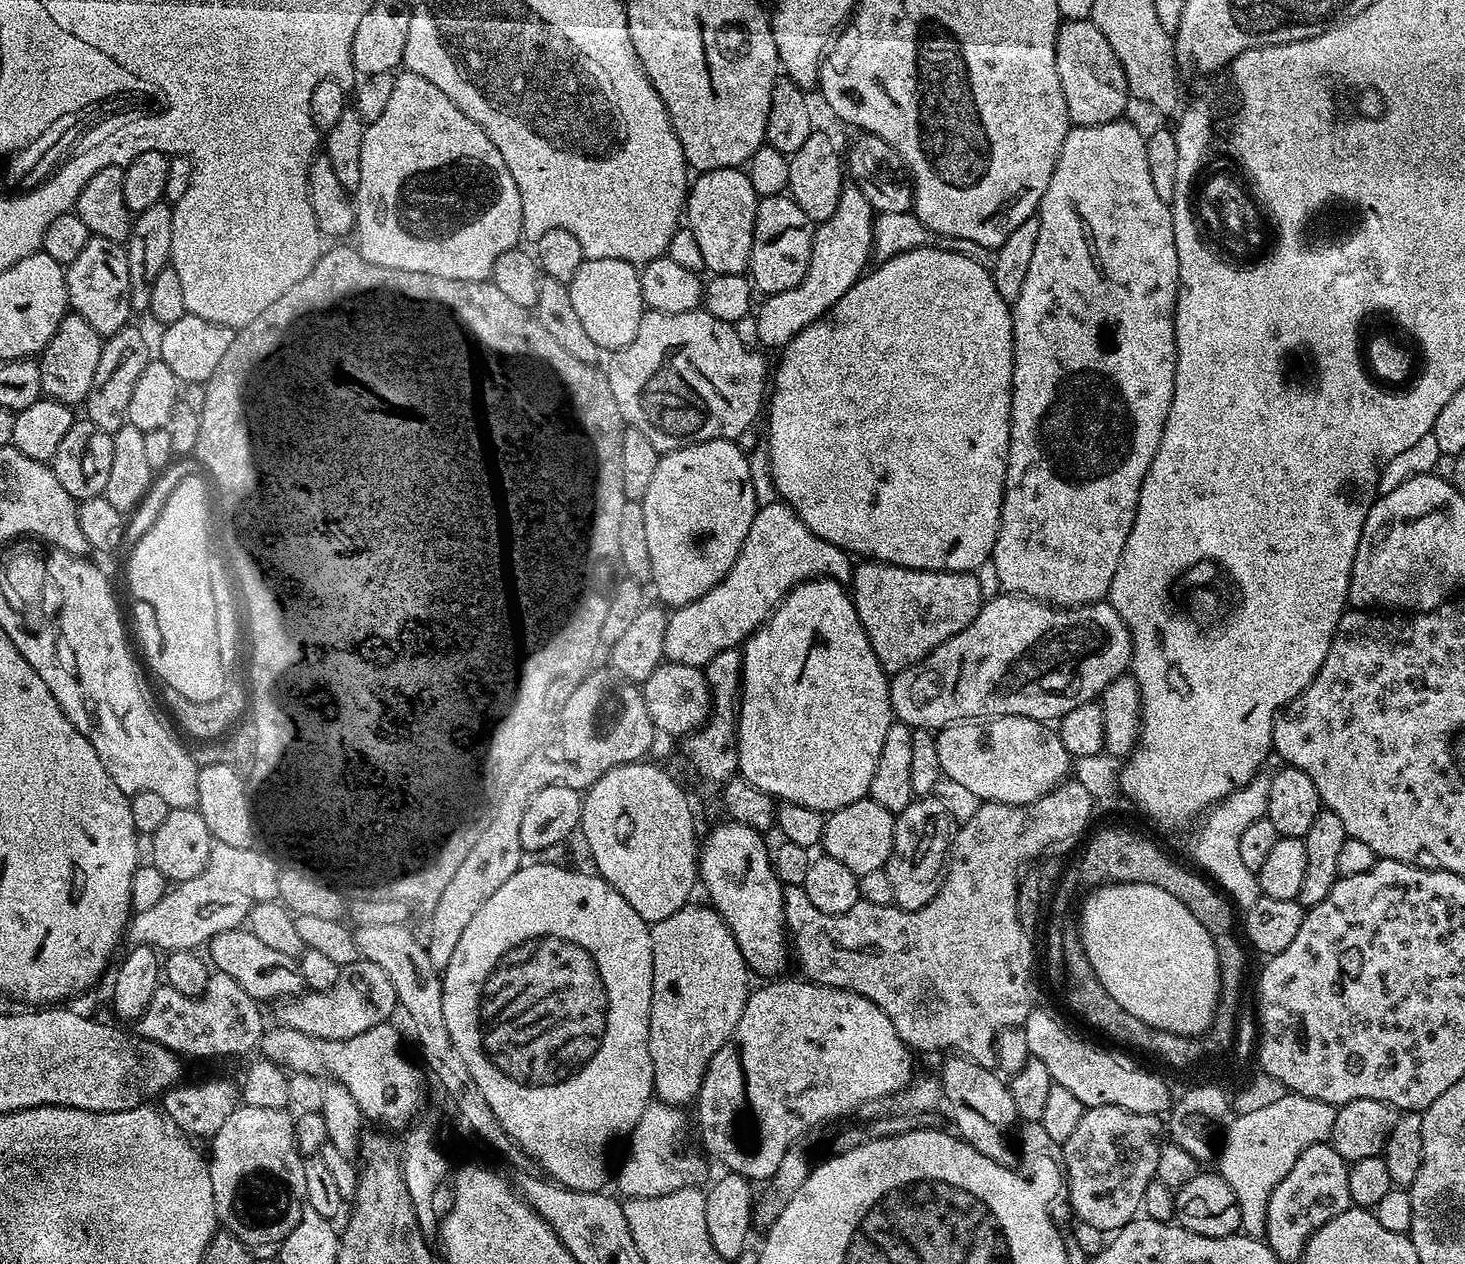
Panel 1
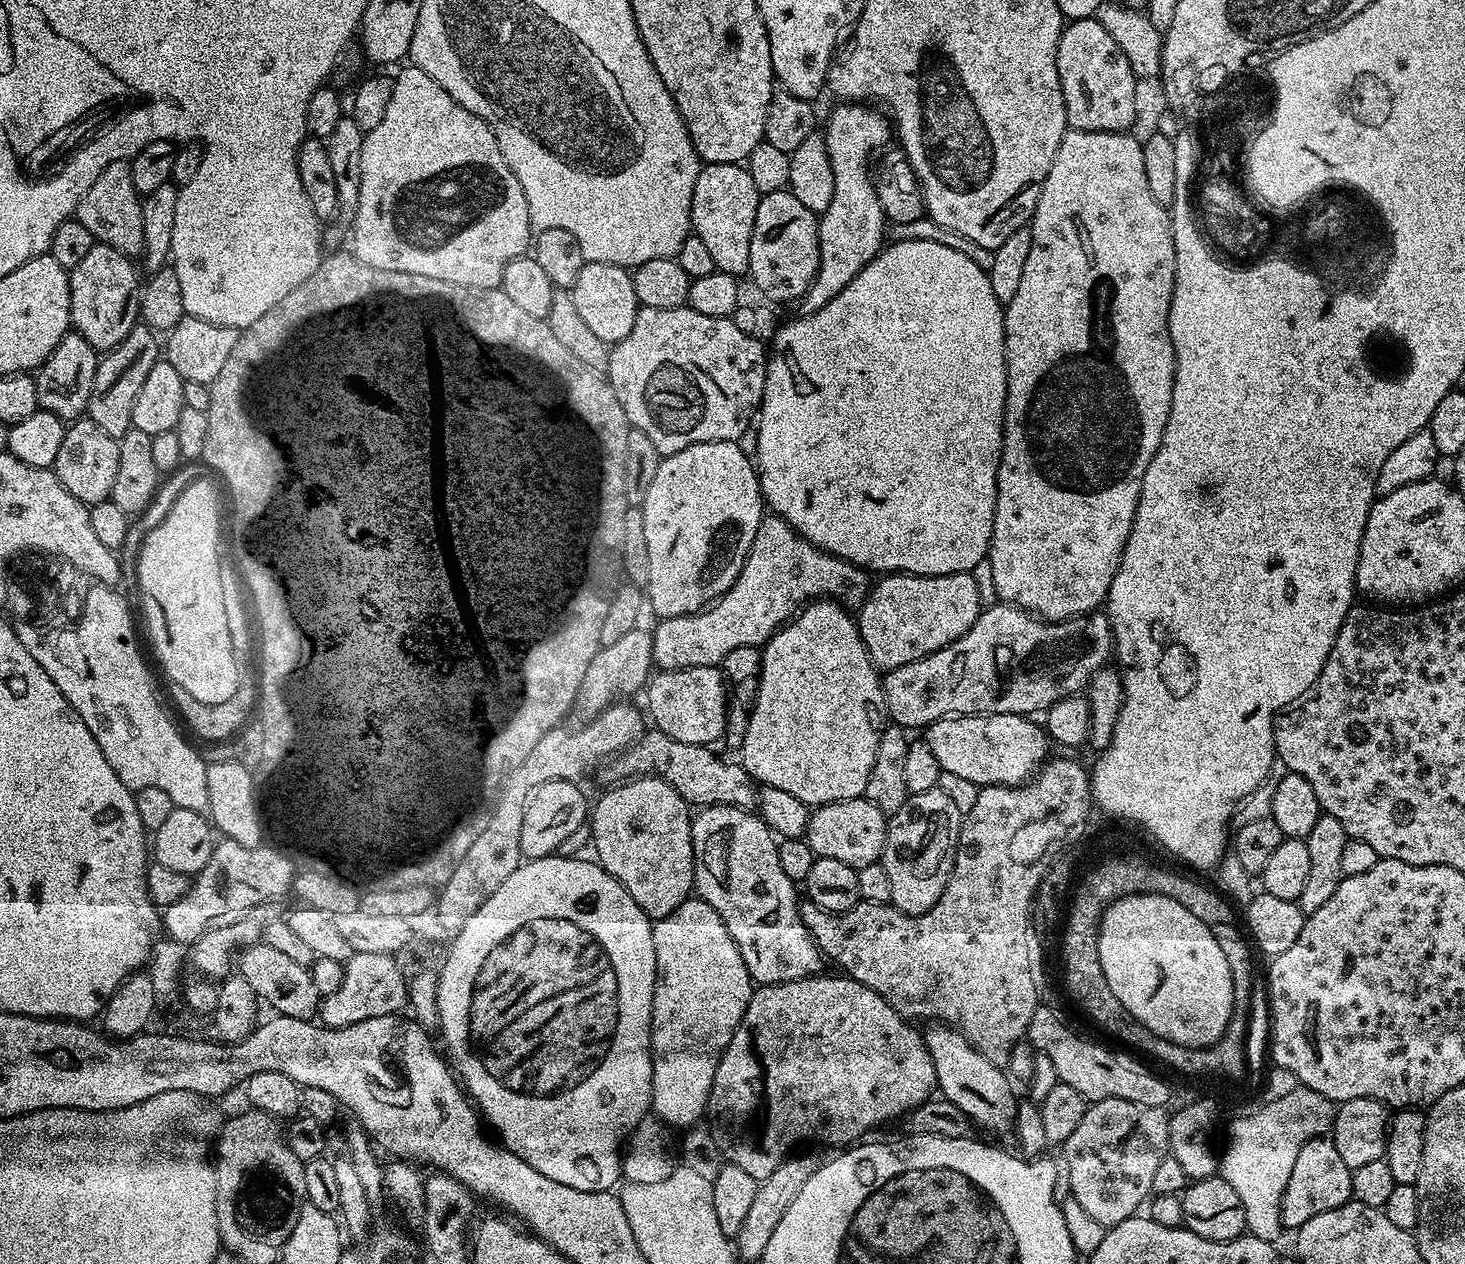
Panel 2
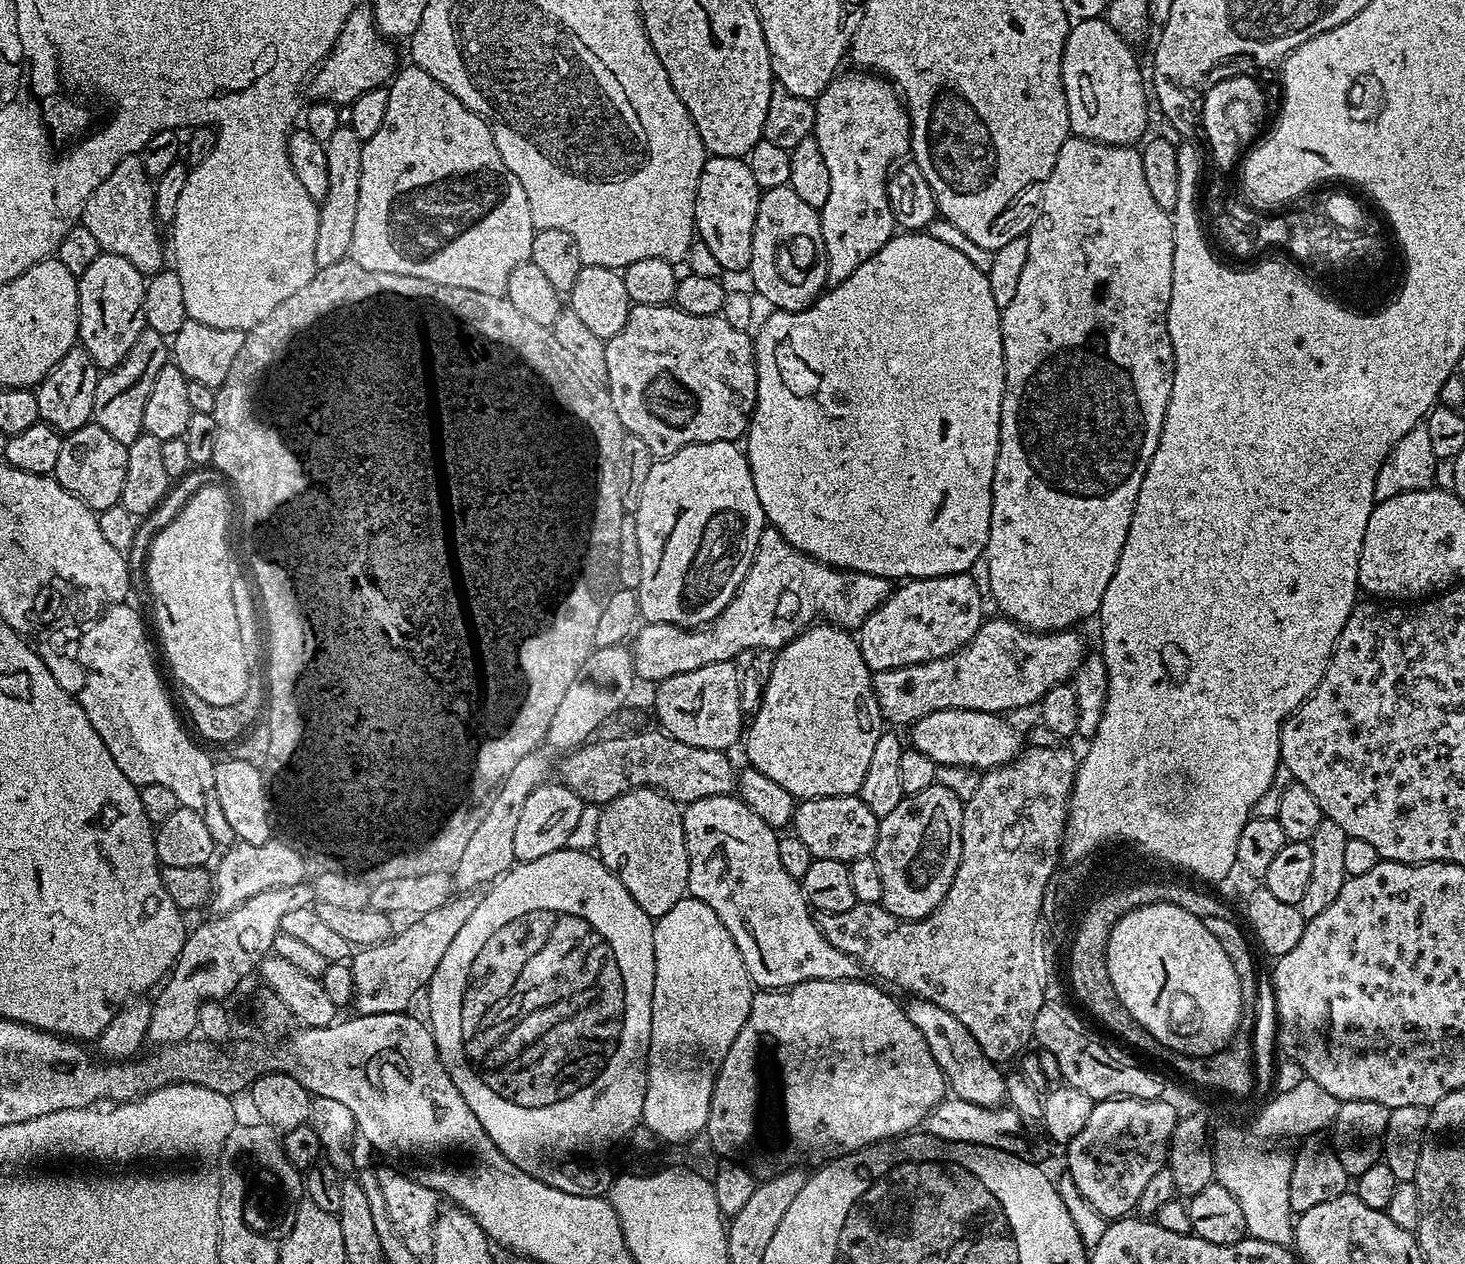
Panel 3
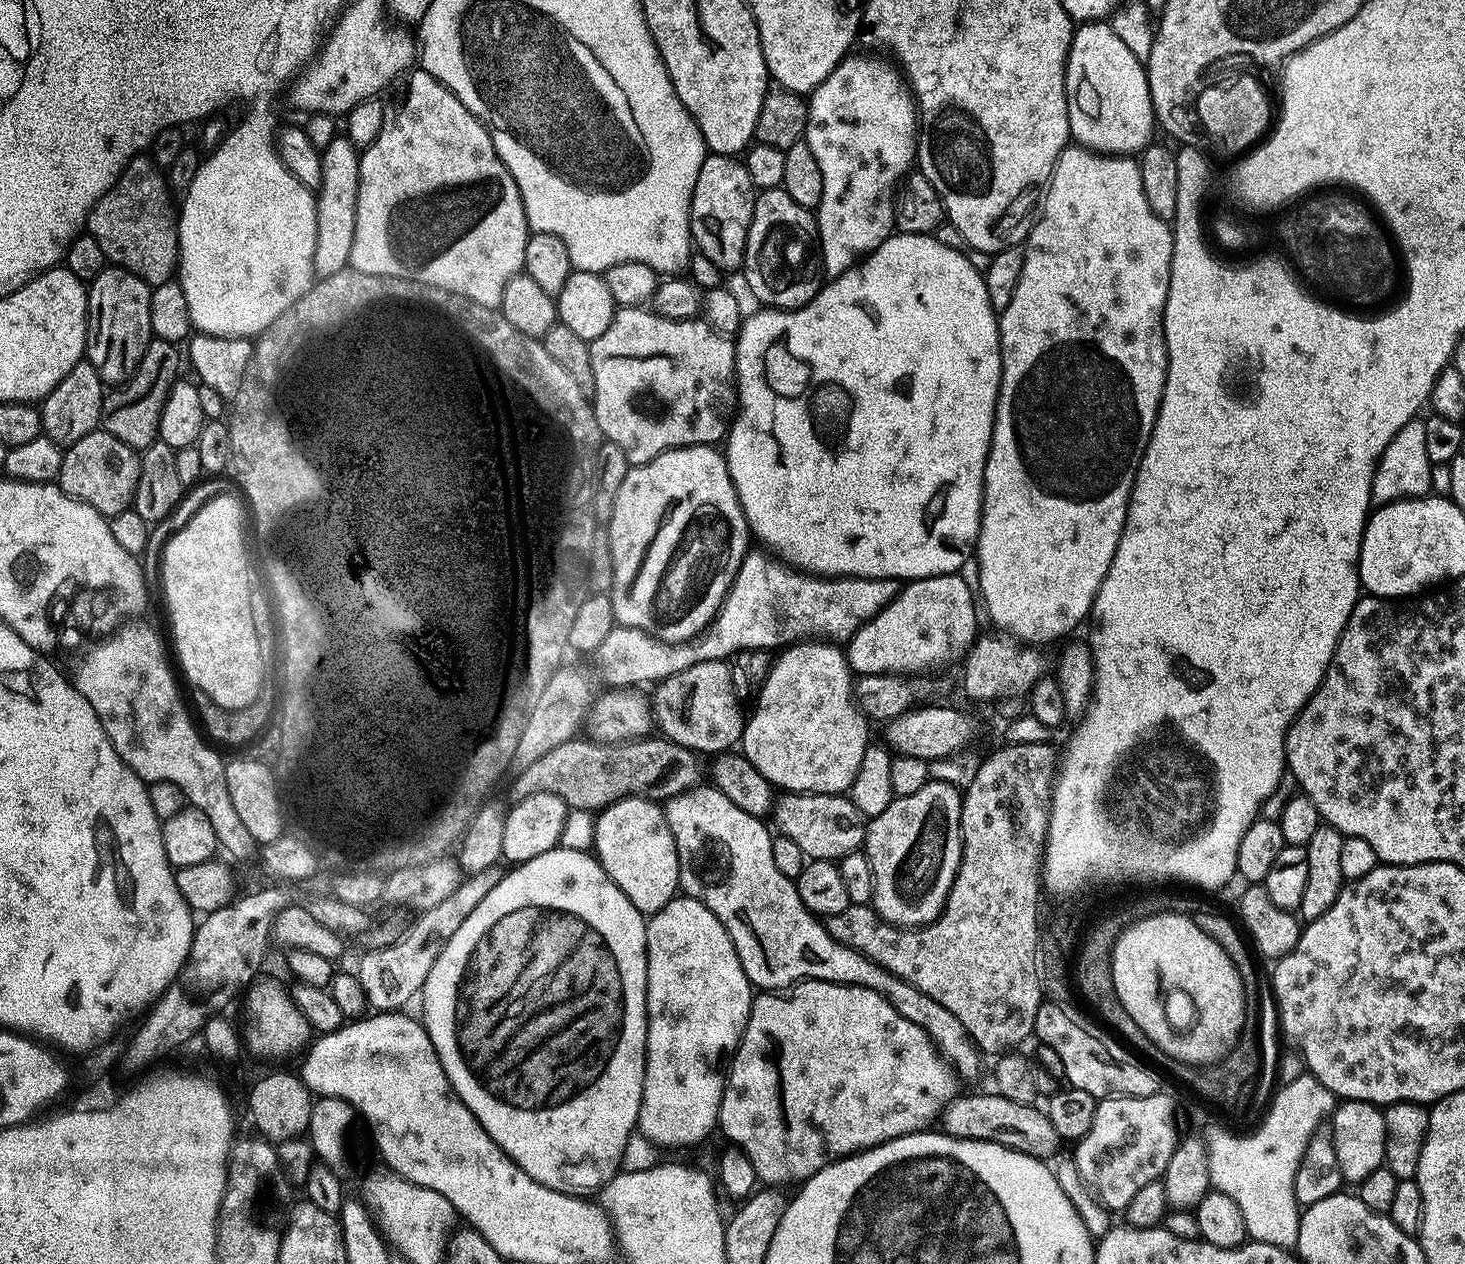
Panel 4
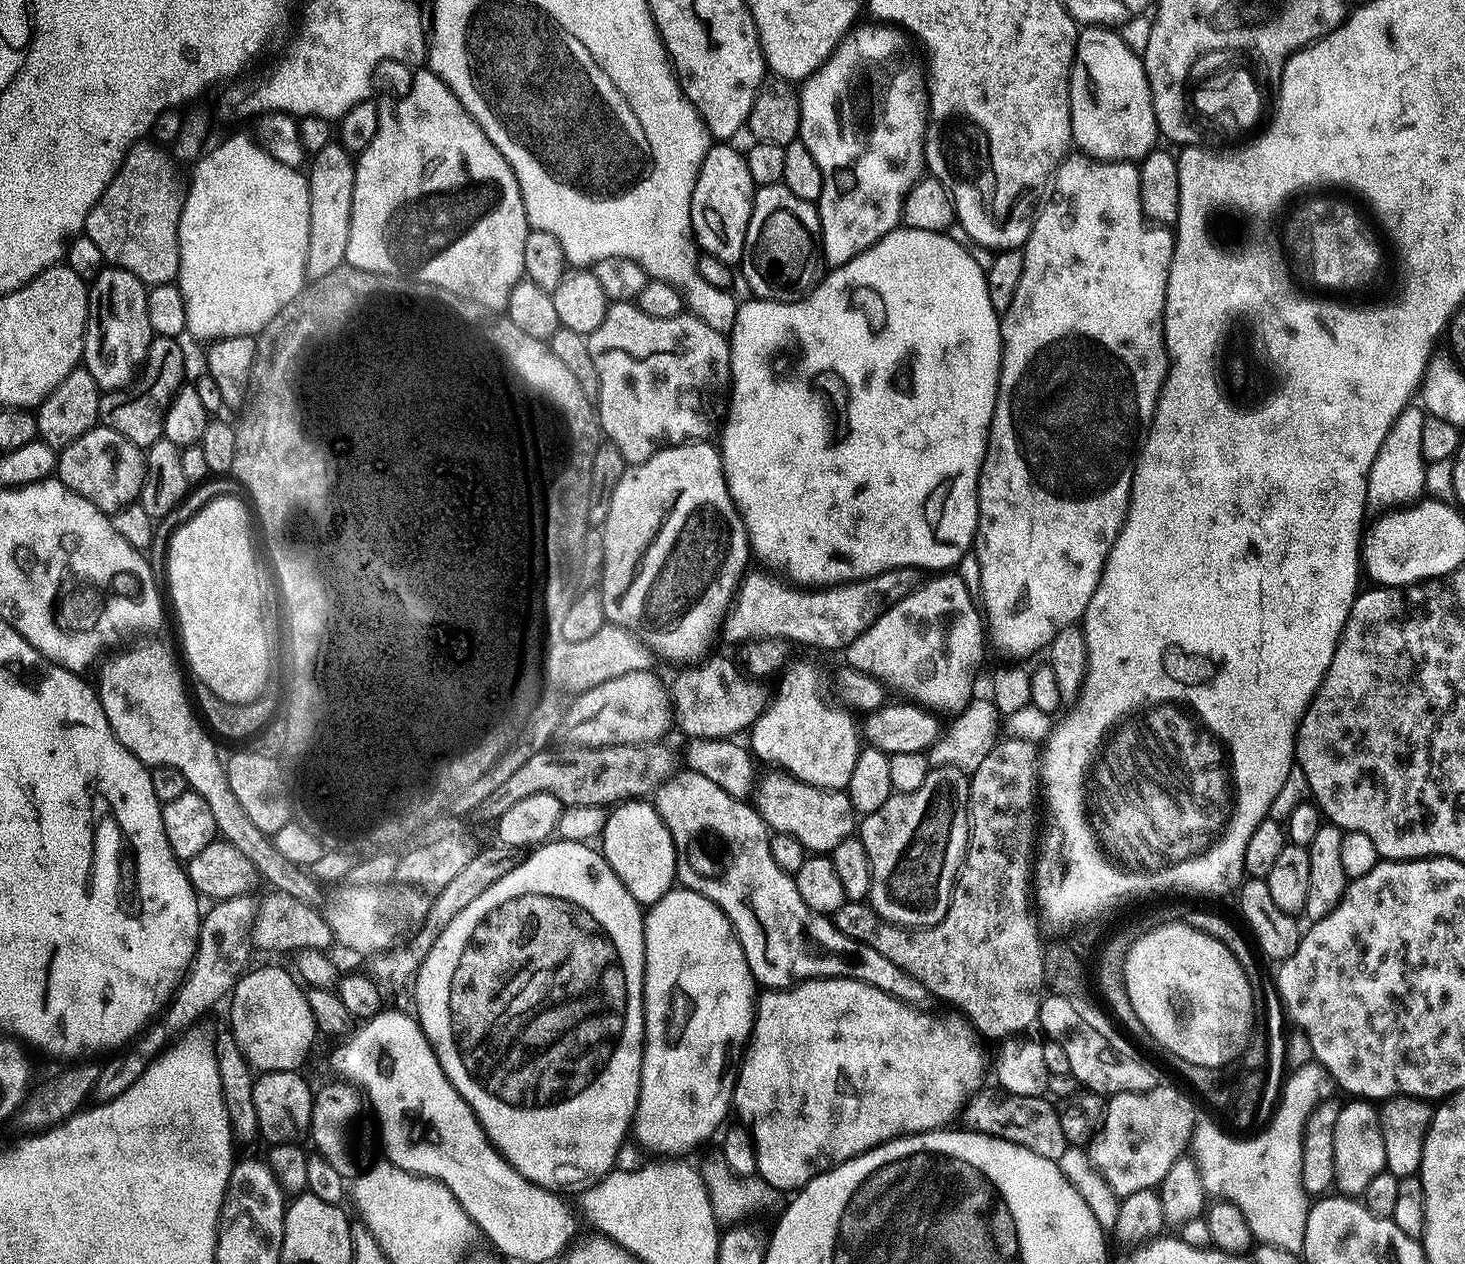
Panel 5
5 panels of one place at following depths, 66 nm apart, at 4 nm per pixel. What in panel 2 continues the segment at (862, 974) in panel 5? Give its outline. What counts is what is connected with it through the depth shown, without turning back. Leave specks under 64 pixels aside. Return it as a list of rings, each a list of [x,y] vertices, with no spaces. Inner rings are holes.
[[[710,804],[697,812],[700,813],[692,816],[692,887],[695,895],[710,905],[718,918],[722,918],[726,930],[730,930],[730,938],[734,938],[742,954],[742,962],[746,962],[746,970],[753,981],[763,986],[817,975],[822,965],[820,949],[812,941],[812,935],[800,917],[797,885],[786,878],[786,873],[778,863],[777,837],[759,815],[747,808]],[[939,1022],[925,1028],[928,1029],[923,1029],[922,1035],[934,1062],[939,1095],[958,1106],[975,1127],[977,1124],[988,1132],[1011,1133],[1016,1122],[1018,1097],[1012,1093],[1014,1084],[1008,1072],[994,1066],[994,1062],[983,1056],[958,1029]]]

